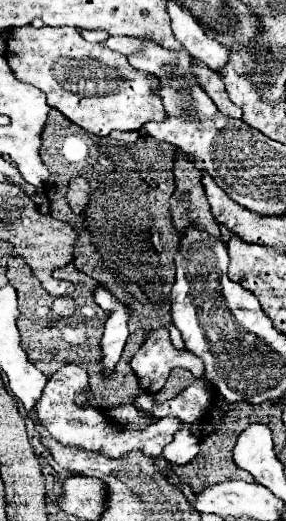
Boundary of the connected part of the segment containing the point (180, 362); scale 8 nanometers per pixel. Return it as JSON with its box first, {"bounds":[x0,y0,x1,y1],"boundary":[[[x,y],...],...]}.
{"bounds":[131,328,203,392],"boundary":[[[167,328],[153,330],[139,352],[131,360],[131,368],[139,380],[143,392],[159,392],[173,368],[187,368],[195,378],[203,376],[203,362],[189,350],[179,352],[169,338]]]}

